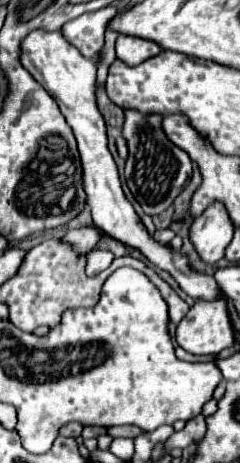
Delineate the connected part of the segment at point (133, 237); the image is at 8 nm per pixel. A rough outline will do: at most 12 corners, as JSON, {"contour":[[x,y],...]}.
{"contour":[[33,31],[21,63],[75,133],[95,225],[171,273],[189,297],[215,279],[147,235],[121,189],[95,99],[95,61]]}

